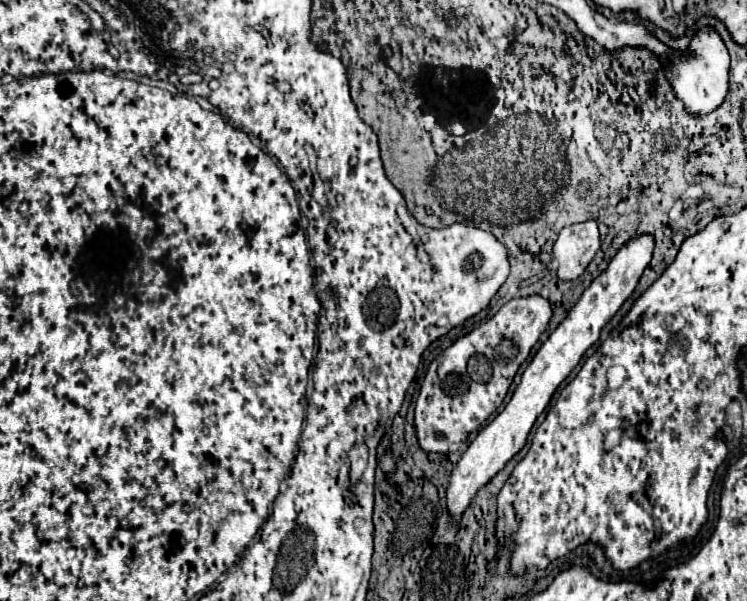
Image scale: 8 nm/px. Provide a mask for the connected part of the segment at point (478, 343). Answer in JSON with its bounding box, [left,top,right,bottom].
[414,295,552,453]

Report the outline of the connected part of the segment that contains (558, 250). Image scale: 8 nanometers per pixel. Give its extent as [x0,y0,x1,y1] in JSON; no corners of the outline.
[554,219,600,279]

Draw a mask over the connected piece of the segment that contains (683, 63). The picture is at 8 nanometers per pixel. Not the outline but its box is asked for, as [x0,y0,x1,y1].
[668,25,730,115]

